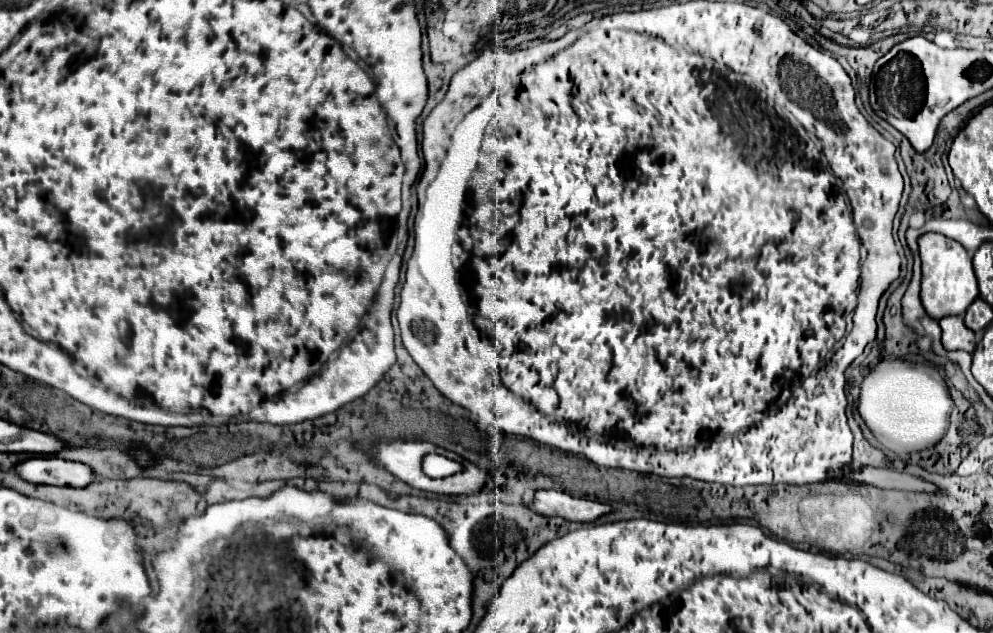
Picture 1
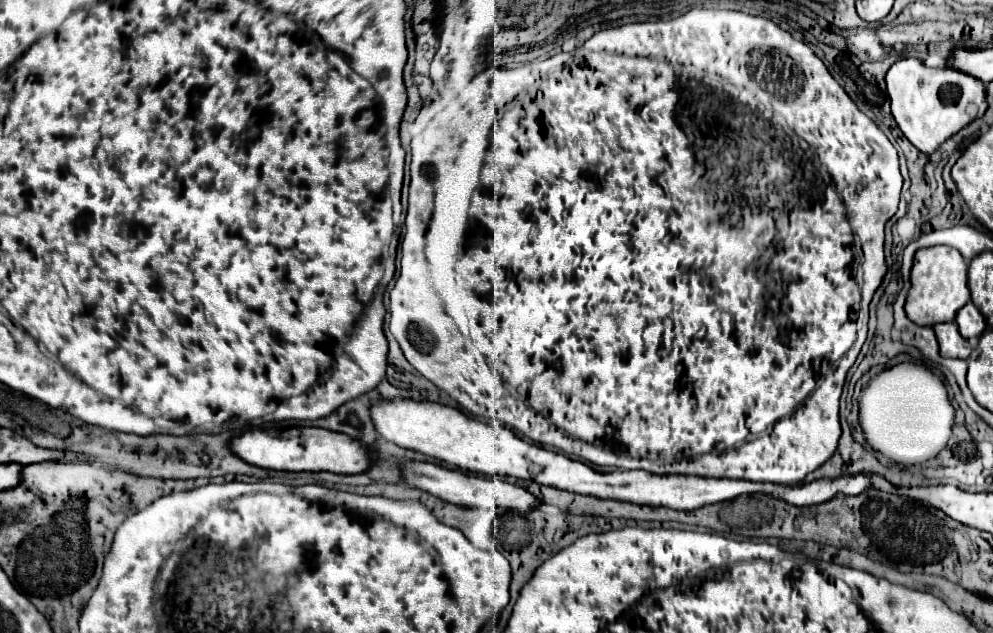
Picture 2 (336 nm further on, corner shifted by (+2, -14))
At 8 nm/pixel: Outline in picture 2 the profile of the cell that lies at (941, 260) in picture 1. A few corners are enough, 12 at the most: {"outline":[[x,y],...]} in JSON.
{"outline":[[948,246],[914,254],[906,316],[950,322],[970,302],[968,264]]}

